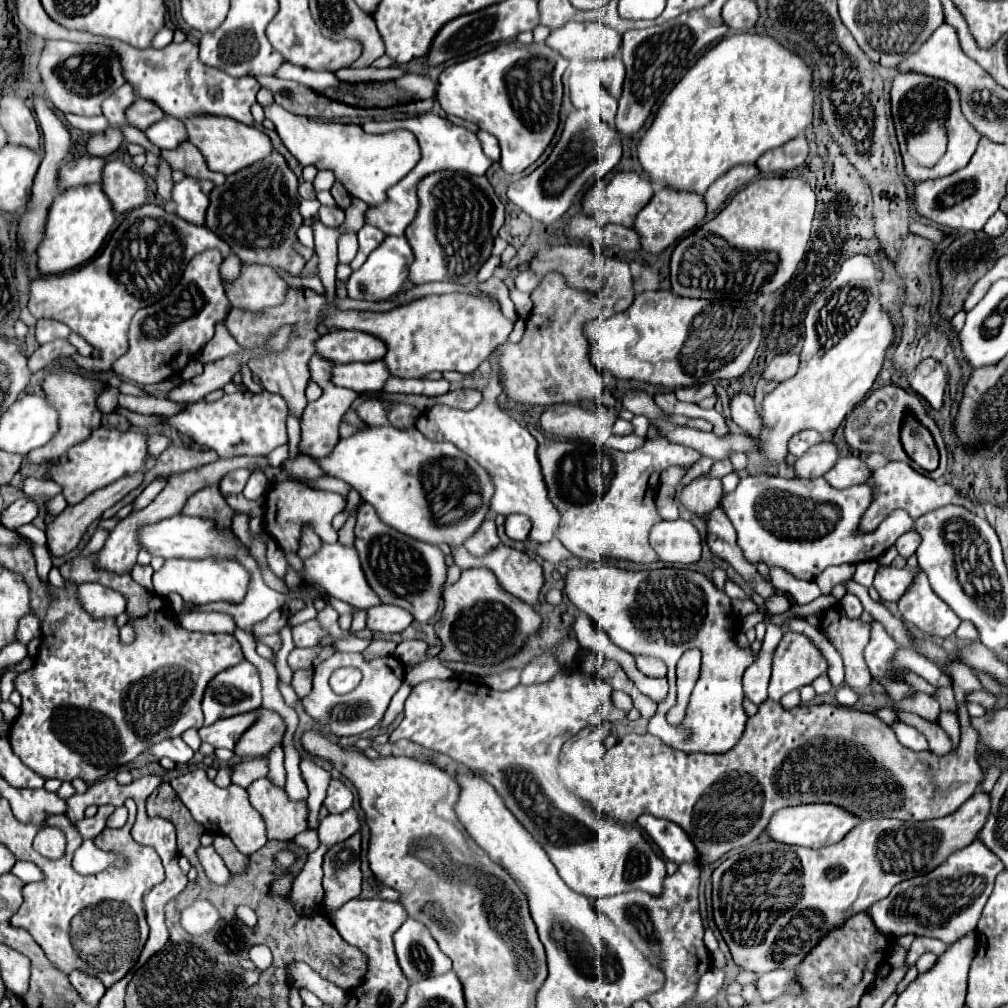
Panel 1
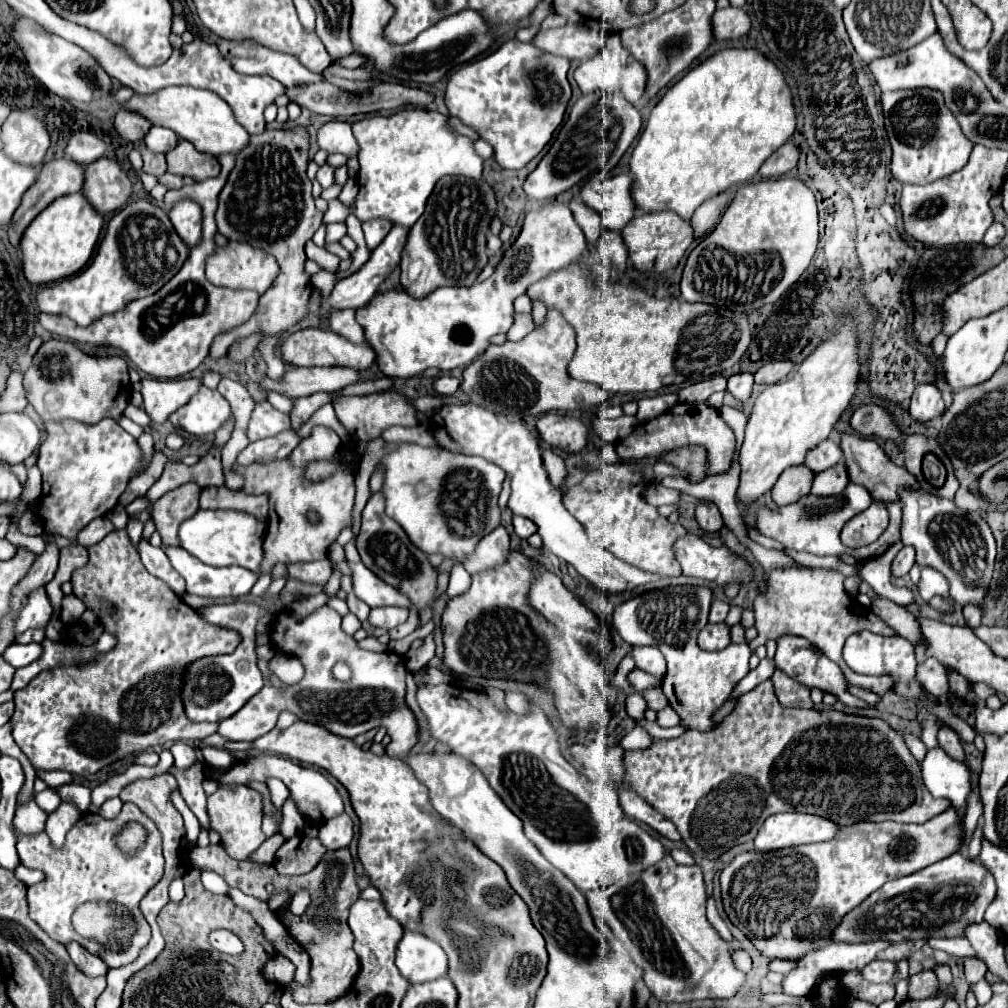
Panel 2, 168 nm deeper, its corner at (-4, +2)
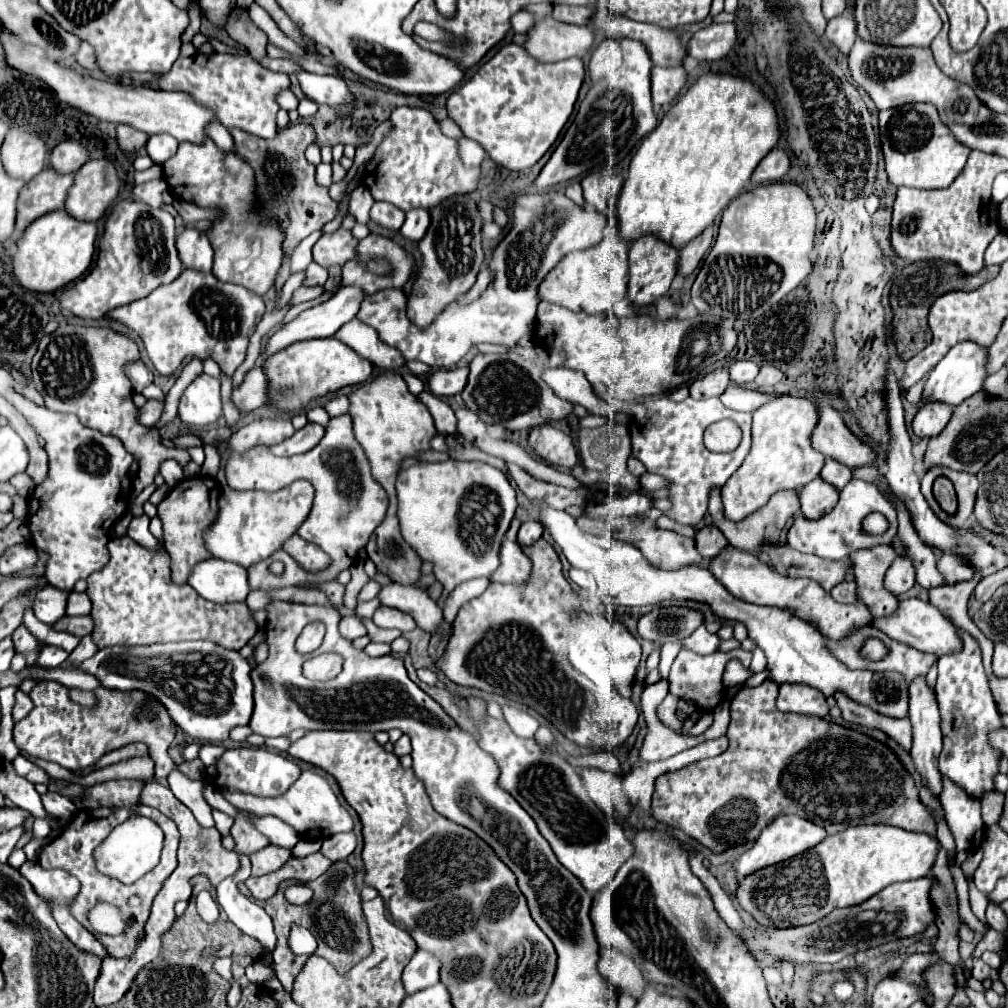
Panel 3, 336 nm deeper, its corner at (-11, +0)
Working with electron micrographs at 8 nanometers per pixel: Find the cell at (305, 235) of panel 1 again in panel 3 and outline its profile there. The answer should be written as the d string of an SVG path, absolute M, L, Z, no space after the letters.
M396 108L390 122L392 130L376 148L362 180L374 200L390 202L404 212L414 208L428 210L452 194L474 192L478 188L480 168L468 168L460 160L458 142L442 134L440 124L426 108Z

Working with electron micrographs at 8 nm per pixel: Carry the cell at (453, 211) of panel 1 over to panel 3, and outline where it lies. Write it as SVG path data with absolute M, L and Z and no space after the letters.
M478 192L456 194L430 208L430 226L418 244L422 264L408 296L408 316L416 326L428 326L446 304L464 296L474 286L480 268L486 264L478 202Z

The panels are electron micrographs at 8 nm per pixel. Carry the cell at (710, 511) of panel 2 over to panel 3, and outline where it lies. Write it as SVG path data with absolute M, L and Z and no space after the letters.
M708 524L696 532L696 548L704 560L714 558L726 546L728 546L728 540L720 532L720 528L714 524Z

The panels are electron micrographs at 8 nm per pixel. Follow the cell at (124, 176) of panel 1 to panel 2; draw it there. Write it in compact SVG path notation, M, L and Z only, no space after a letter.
M99 158L85 168L83 196L99 214L117 212L131 196L131 180L111 158Z

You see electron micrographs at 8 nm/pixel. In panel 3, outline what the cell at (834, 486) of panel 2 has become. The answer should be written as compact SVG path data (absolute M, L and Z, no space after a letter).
M814 478L800 492L800 514L806 518L822 518L836 506L838 496L840 492L836 488L828 486L822 478Z

